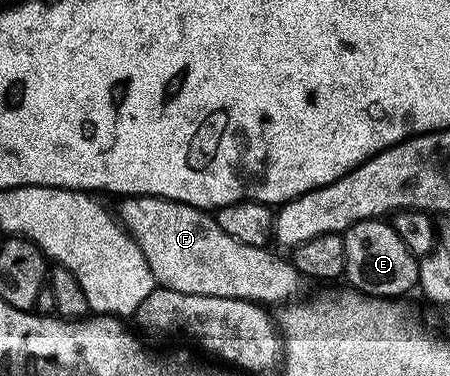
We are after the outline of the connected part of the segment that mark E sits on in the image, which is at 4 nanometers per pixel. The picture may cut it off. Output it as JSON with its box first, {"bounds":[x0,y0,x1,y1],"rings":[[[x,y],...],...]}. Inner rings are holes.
{"bounds":[344,220,421,300],"rings":[[[374,220],[371,222],[360,222],[346,230],[344,235],[346,248],[346,264],[344,277],[353,286],[352,289],[358,294],[366,295],[370,298],[380,298],[382,300],[401,300],[404,294],[416,291],[421,285],[421,264],[418,258],[413,255],[411,248],[399,240],[399,232],[385,220]]]}

